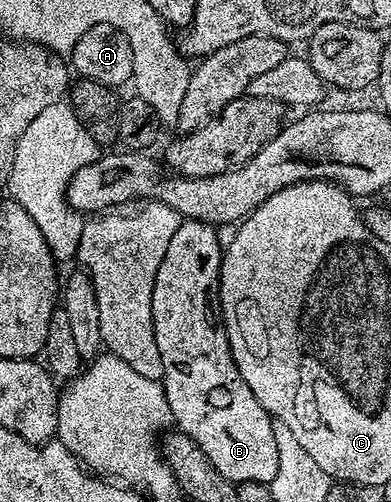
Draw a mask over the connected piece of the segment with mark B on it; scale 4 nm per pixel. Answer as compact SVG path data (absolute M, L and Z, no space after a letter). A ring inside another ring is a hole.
M181 221L178 232L174 232L169 246L166 247L166 256L162 256L162 265L158 267L158 276L154 280L154 296L152 297L152 319L154 320L154 340L158 344L158 356L162 356L164 391L166 392L166 400L170 404L175 429L179 433L190 436L190 440L194 440L194 444L198 444L198 448L202 448L202 452L206 452L206 460L210 460L210 464L214 464L214 468L218 472L222 472L222 476L226 476L226 480L237 484L242 482L267 482L270 484L278 472L278 444L274 444L273 417L266 412L266 408L262 408L258 404L254 392L250 392L246 380L242 380L242 376L234 364L234 356L230 352L230 344L220 316L222 241L220 242L220 238L216 234L219 234L217 227L211 226L208 222Z

